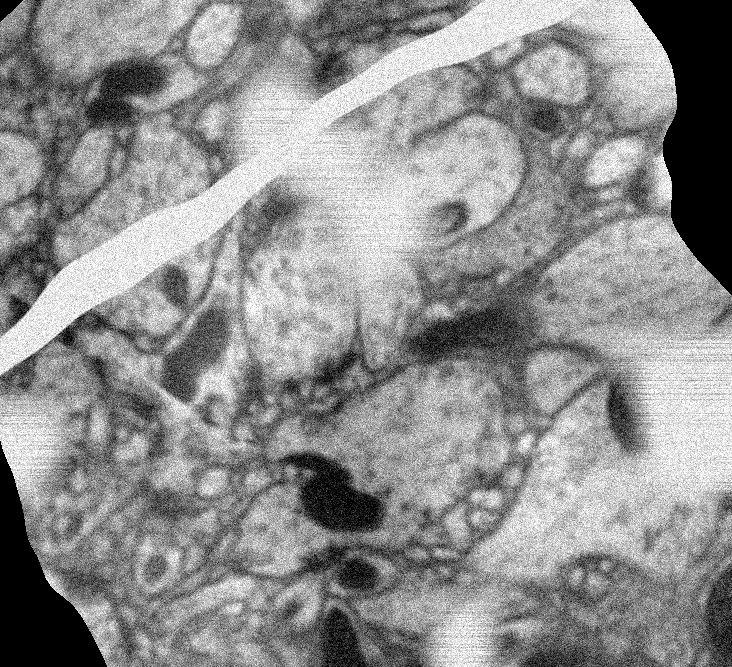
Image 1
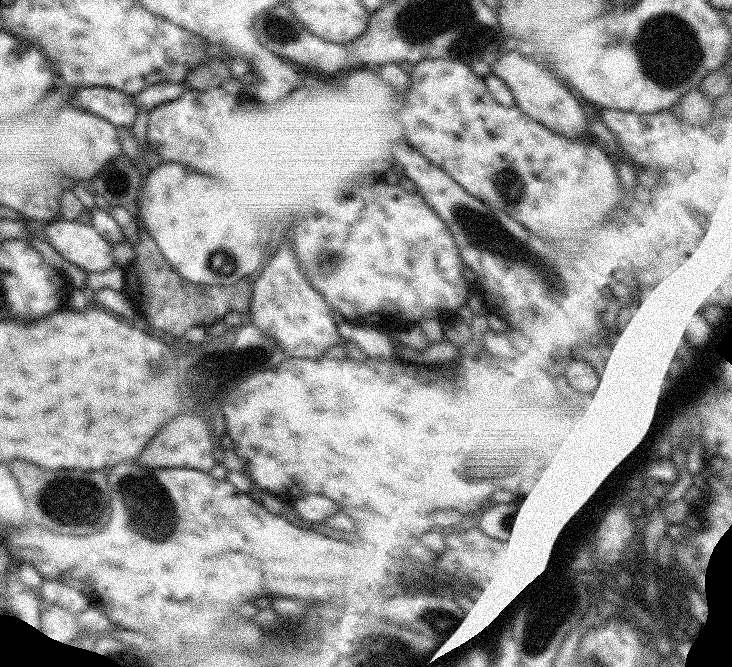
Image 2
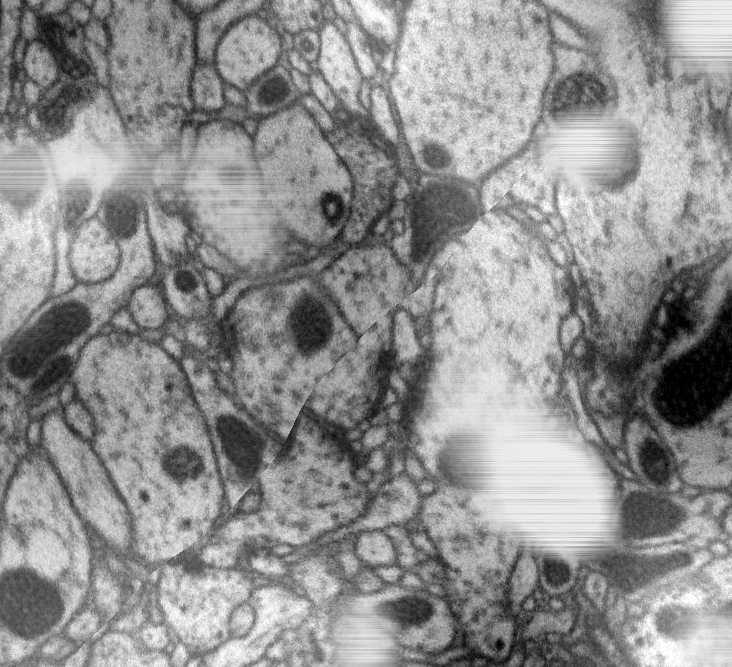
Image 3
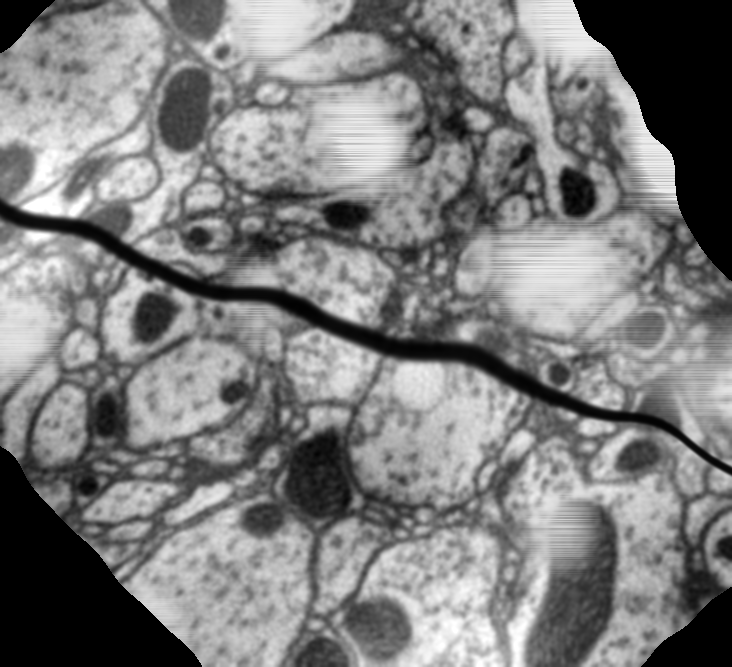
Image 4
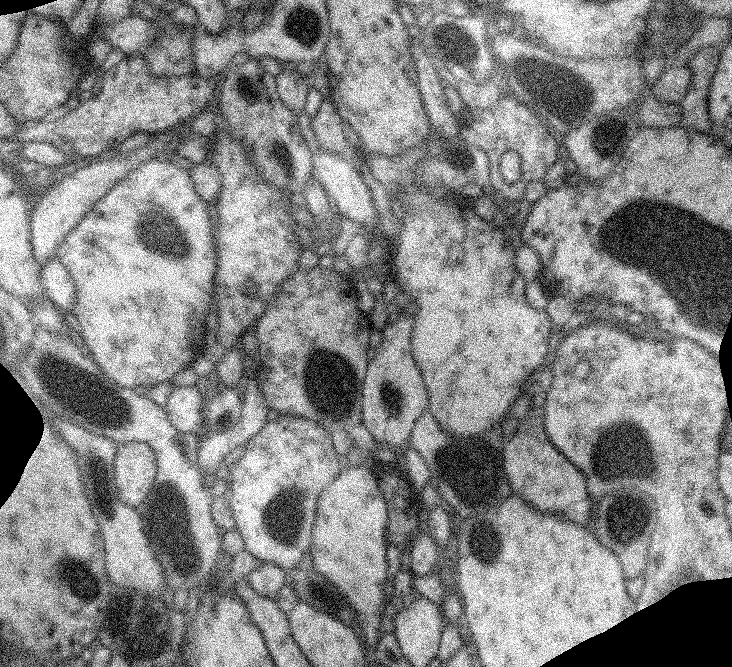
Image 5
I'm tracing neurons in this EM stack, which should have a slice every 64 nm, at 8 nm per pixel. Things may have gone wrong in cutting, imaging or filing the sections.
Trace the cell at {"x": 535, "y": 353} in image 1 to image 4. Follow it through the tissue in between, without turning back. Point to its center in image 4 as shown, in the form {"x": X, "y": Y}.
{"x": 344, "y": 549}

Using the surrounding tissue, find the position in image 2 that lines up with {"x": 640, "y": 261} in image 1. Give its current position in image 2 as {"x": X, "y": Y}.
{"x": 83, "y": 367}

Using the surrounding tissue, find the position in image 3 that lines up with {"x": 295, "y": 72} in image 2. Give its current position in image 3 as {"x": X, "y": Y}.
{"x": 156, "y": 244}

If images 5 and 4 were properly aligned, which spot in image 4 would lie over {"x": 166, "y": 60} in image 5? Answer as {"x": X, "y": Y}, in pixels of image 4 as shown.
{"x": 515, "y": 45}

